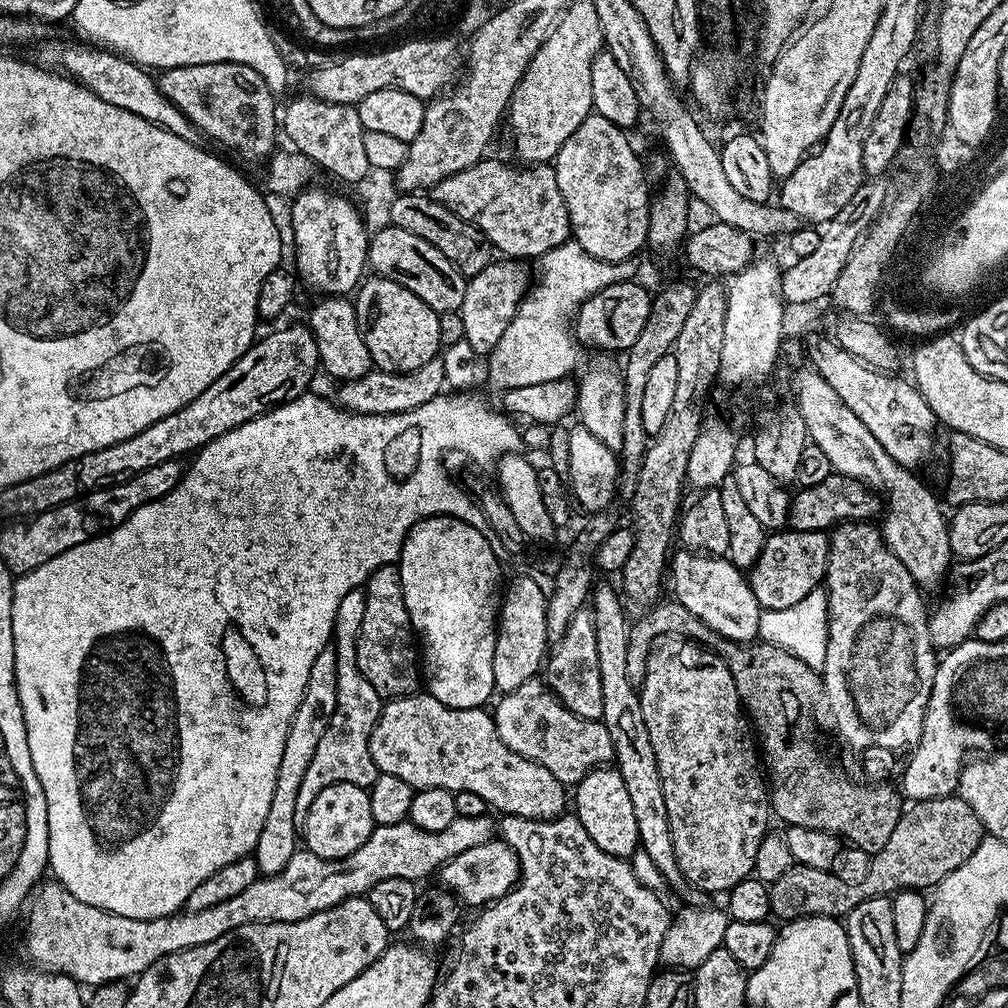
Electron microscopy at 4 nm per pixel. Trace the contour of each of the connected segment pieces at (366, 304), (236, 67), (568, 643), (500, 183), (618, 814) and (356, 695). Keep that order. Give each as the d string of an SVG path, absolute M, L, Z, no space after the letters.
M372 274L359 285L354 303L358 326L366 338L366 350L370 350L372 363L379 371L409 372L437 359L441 317L418 294L398 282Z
M206 62L159 73L160 89L190 117L201 133L213 136L224 148L233 148L244 160L267 161L277 151L277 93L254 70L242 62Z
M582 610L574 614L574 622L570 622L566 634L562 634L547 657L547 672L547 691L554 693L568 709L578 714L578 718L603 721L602 678L598 670L598 642L591 611Z
M485 158L458 174L450 174L450 178L442 178L430 189L430 195L446 210L482 230L497 253L508 258L539 258L572 236L572 217L558 186L556 169L544 164L547 163L528 166L532 168L507 168Z
M612 766L594 768L575 785L574 792L574 815L580 819L582 826L586 826L586 834L594 838L594 846L598 846L598 850L606 850L606 854L631 858L640 847L640 835L638 822L634 819L634 802L630 802L622 774Z
M363 587L350 590L346 598L338 605L338 614L334 618L332 640L338 658L338 706L334 706L334 718L330 718L330 726L326 726L326 734L318 742L318 750L314 750L314 758L306 769L306 778L302 778L302 787L298 790L298 798L294 809L294 818L303 822L314 798L326 790L326 786L334 786L338 782L350 782L354 786L369 789L378 775L374 766L374 758L370 758L370 734L380 717L382 698L370 682L366 682L366 674L358 670L356 647L358 634L362 630L362 618L366 614L366 593Z

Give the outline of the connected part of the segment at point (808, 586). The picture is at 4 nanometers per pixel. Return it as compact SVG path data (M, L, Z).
M791 530L773 531L765 539L762 554L758 554L758 558L747 573L748 584L754 590L754 598L760 603L761 609L786 610L825 583L828 574L829 539L827 531Z

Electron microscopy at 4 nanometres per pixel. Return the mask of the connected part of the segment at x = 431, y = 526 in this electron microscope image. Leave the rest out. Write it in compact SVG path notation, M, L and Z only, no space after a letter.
M429 516L427 520L418 521L408 531L408 536L405 538L404 545L400 551L398 563L402 574L402 594L406 602L406 610L410 614L410 622L417 633L424 632L425 638L428 639L428 664L426 660L427 695L438 698L438 702L442 702L451 708L484 708L487 705L487 700L490 699L489 701L491 701L496 692L496 683L494 682L494 642L496 641L496 625L502 599L502 580L500 584L501 557L494 554L488 539L474 526L470 526L453 516Z

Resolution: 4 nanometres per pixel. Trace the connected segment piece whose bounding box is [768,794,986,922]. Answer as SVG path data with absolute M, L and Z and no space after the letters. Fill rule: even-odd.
M959 794L917 800L907 806L909 808L897 818L896 825L887 829L885 845L872 857L870 870L866 870L862 882L842 882L831 870L823 872L814 866L793 863L792 868L769 887L772 916L781 916L784 922L799 920L802 916L847 918L850 910L854 910L858 902L866 902L866 898L891 897L907 888L935 889L946 874L958 870L958 866L978 850L985 838L978 814L970 810Z

